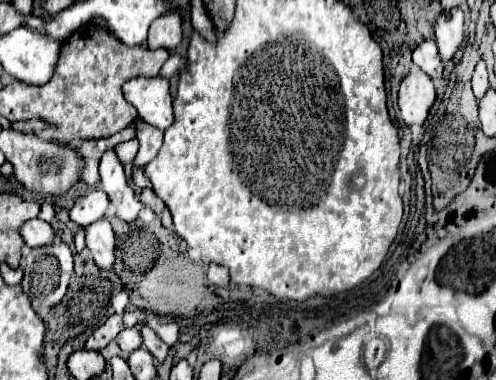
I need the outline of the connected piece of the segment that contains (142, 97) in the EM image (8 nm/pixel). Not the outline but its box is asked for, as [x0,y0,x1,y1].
[124,76,174,130]

